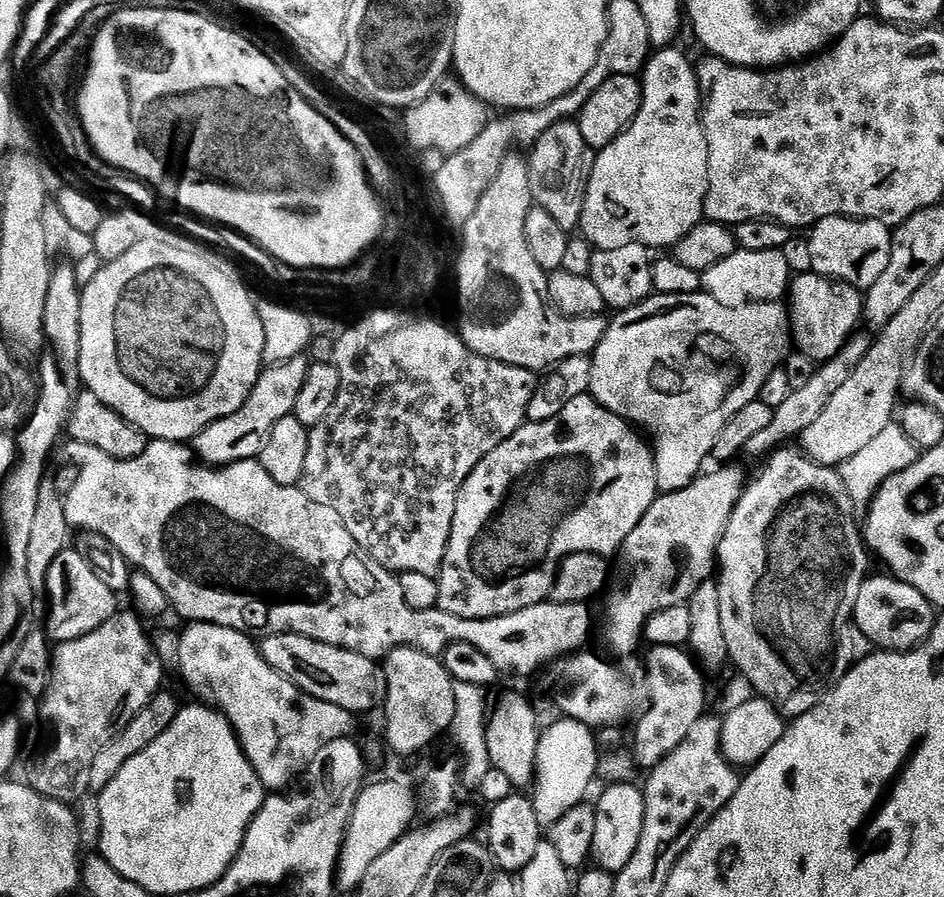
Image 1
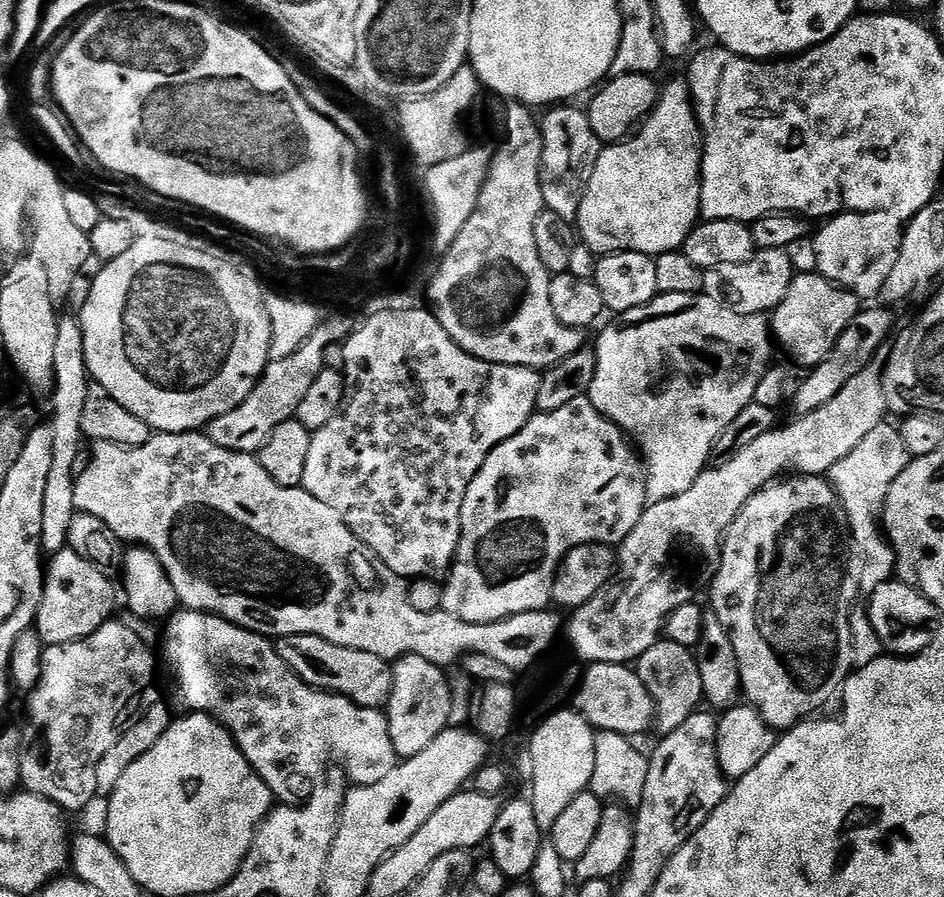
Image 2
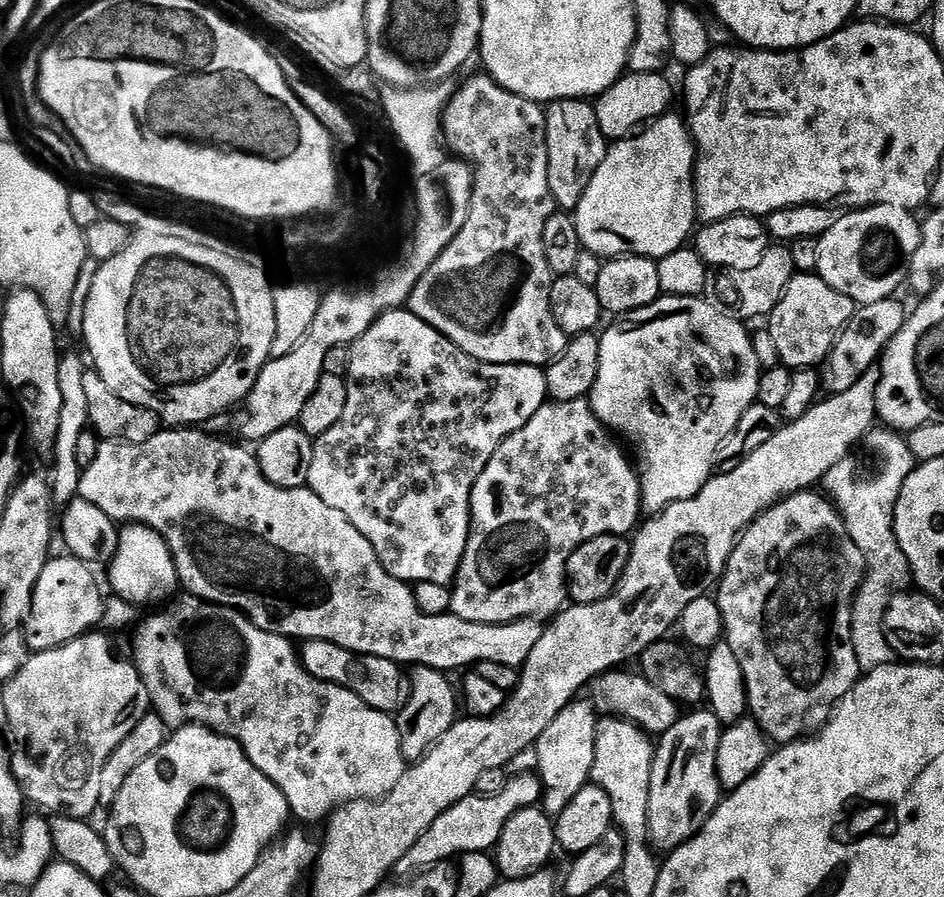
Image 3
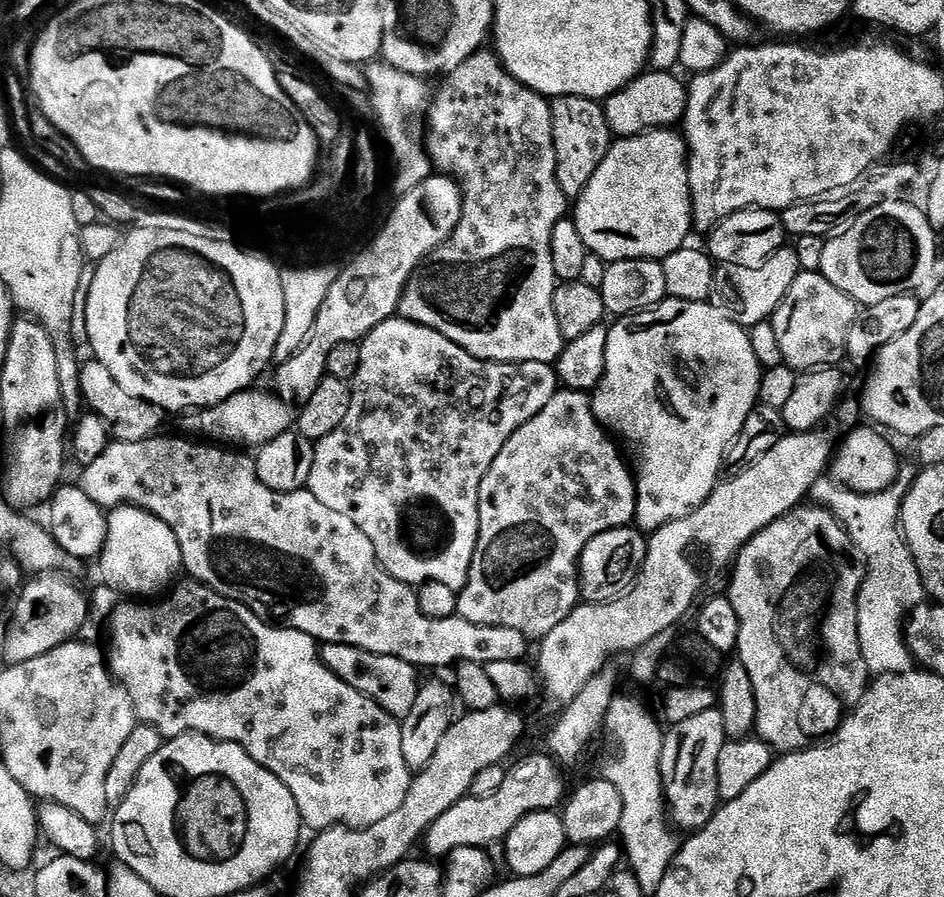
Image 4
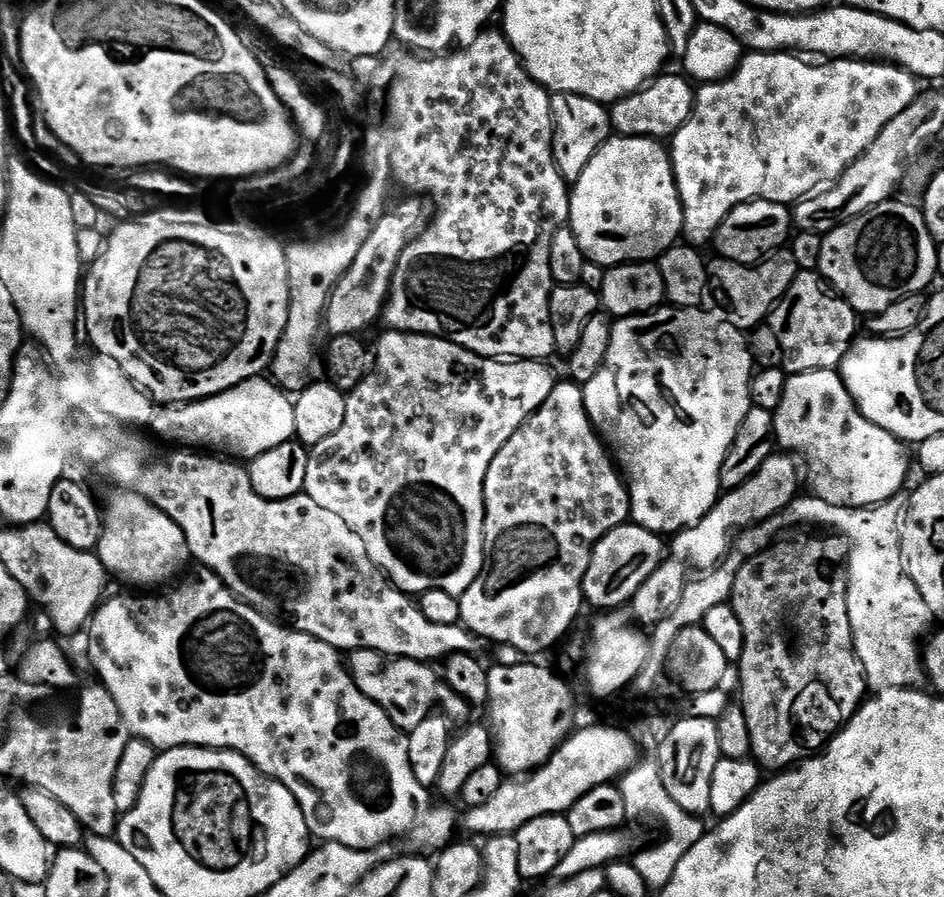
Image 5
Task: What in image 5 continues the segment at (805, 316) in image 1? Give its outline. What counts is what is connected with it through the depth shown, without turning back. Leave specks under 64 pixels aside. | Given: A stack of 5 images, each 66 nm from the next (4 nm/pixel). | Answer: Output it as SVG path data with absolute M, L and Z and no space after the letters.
M816 270L797 271L796 280L789 284L787 292L780 297L775 308L770 313L770 325L776 335L776 344L784 355L782 367L785 372L795 374L797 372L809 372L810 370L826 370L827 368L839 369L844 356L851 350L857 339L856 320L858 313L854 311L843 296L837 294L826 283L823 276Z

